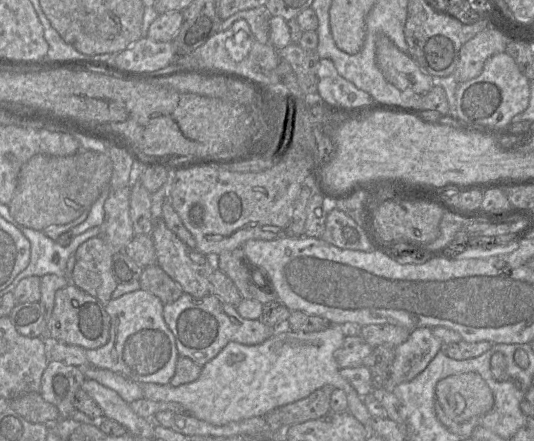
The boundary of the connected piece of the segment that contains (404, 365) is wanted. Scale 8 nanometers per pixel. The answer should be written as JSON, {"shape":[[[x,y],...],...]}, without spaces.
{"shape":[[[429,327],[411,331],[407,340],[395,348],[390,376],[396,382],[411,381],[418,376],[442,348],[442,341]]]}

